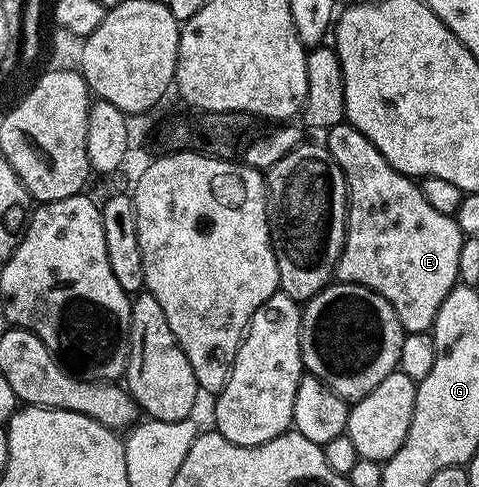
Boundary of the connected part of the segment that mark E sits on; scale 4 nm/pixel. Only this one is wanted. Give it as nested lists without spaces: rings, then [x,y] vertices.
[[[348,122],[332,126],[324,135],[323,145],[331,152],[335,164],[339,164],[339,172],[343,172],[349,193],[345,247],[337,261],[336,281],[354,282],[383,296],[383,300],[395,308],[395,316],[399,316],[399,324],[406,334],[432,331],[435,316],[439,316],[439,308],[443,308],[443,300],[447,300],[459,282],[457,273],[461,270],[463,235],[456,217],[431,208],[420,185],[408,174],[401,174],[391,164],[387,164],[383,152],[379,152],[379,148],[375,148],[375,144],[371,144],[363,132]]]

